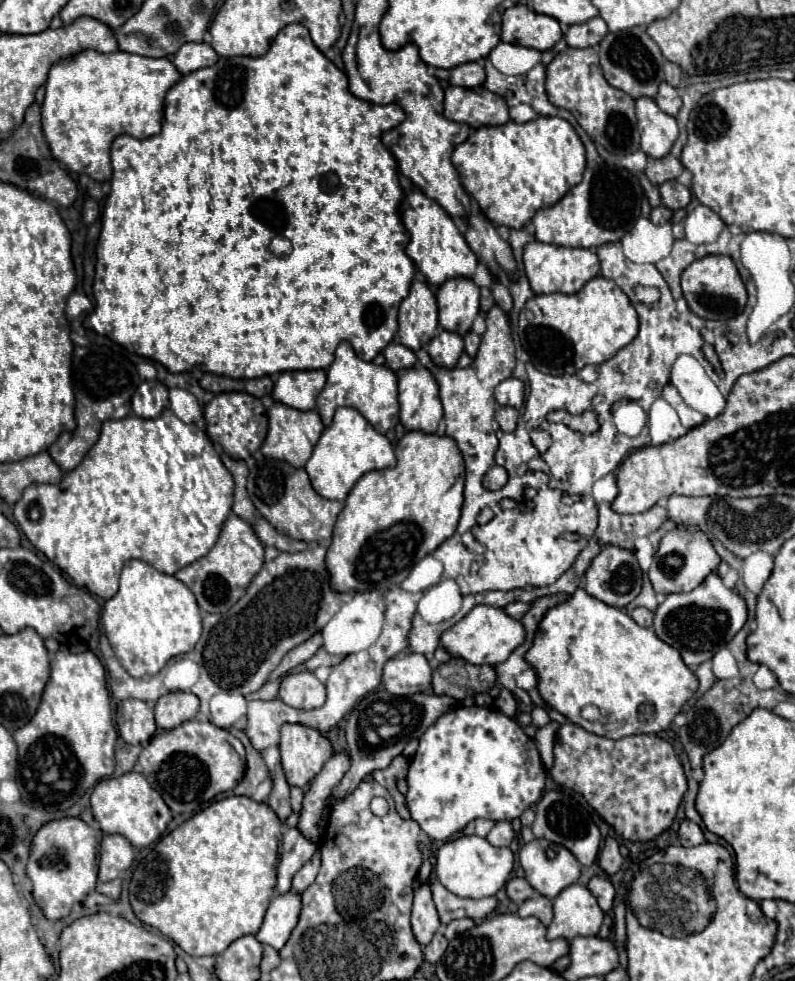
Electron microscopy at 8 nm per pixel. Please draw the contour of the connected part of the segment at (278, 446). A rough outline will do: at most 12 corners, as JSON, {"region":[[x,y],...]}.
{"region":[[269,409],[263,457],[303,467],[323,433],[317,411]]}

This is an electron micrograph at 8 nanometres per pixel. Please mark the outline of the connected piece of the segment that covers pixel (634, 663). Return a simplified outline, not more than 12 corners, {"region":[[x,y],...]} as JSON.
{"region":[[581,587],[527,661],[589,733],[661,733],[699,687],[681,653]]}

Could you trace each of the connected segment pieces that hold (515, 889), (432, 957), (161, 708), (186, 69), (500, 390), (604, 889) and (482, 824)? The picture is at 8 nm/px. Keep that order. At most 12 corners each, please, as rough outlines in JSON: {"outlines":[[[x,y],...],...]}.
{"outlines":[[[527,879],[507,881],[507,895],[521,903],[537,891]],[[437,931],[425,947],[425,959],[437,963],[447,949],[447,939]],[[167,693],[155,705],[159,729],[197,715],[193,693]],[[185,43],[173,63],[181,75],[215,65],[207,43]],[[515,377],[495,389],[499,405],[519,409],[524,404],[524,384]],[[591,877],[589,889],[599,907],[613,907],[615,889],[607,877]],[[475,819],[463,829],[463,835],[485,837],[495,821]]]}

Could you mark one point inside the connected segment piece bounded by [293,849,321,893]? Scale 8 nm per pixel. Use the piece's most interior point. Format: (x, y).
(306, 875)

